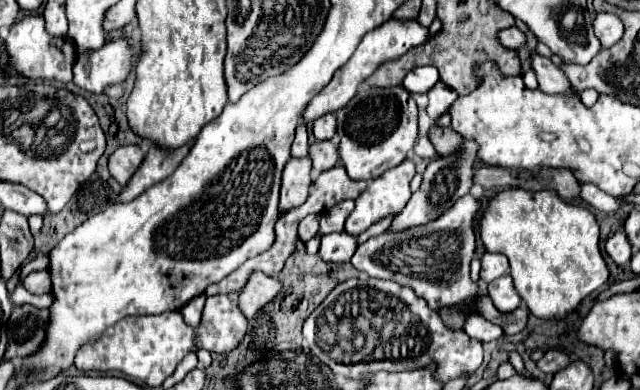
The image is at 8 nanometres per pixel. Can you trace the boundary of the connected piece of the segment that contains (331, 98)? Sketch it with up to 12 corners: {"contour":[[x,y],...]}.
{"contour":[[388,19],[306,105],[312,123],[342,109],[384,61],[430,39],[418,21]]}

